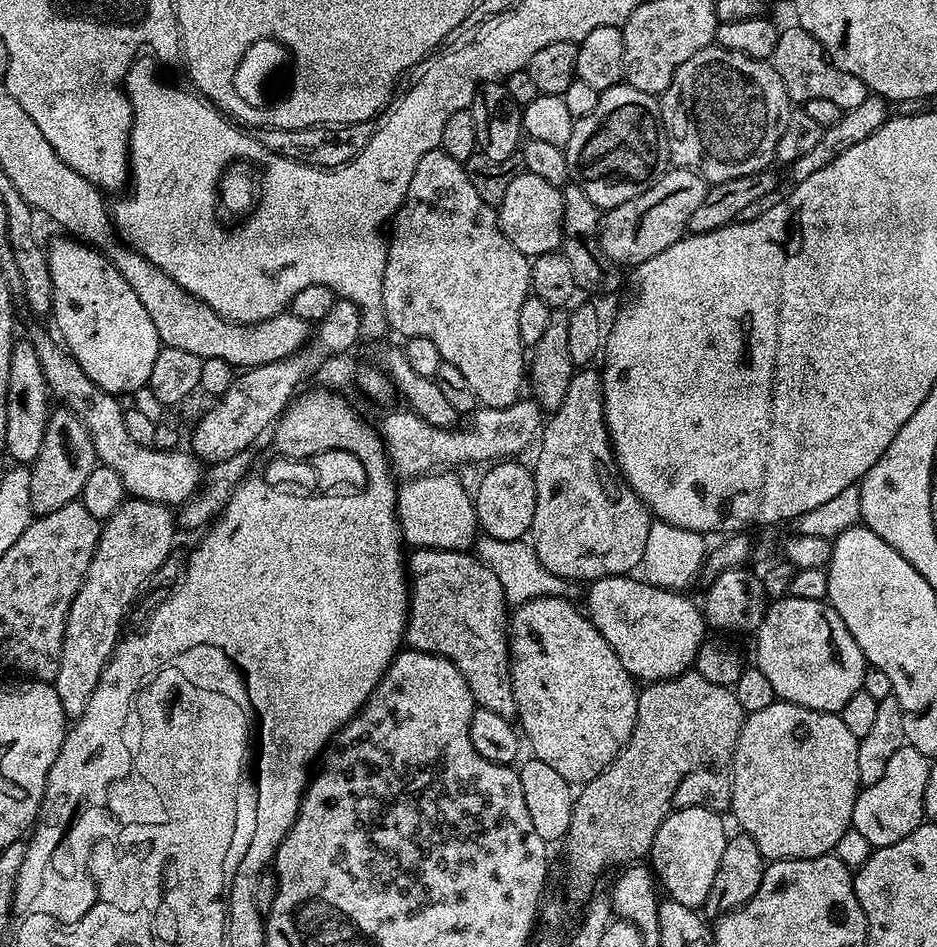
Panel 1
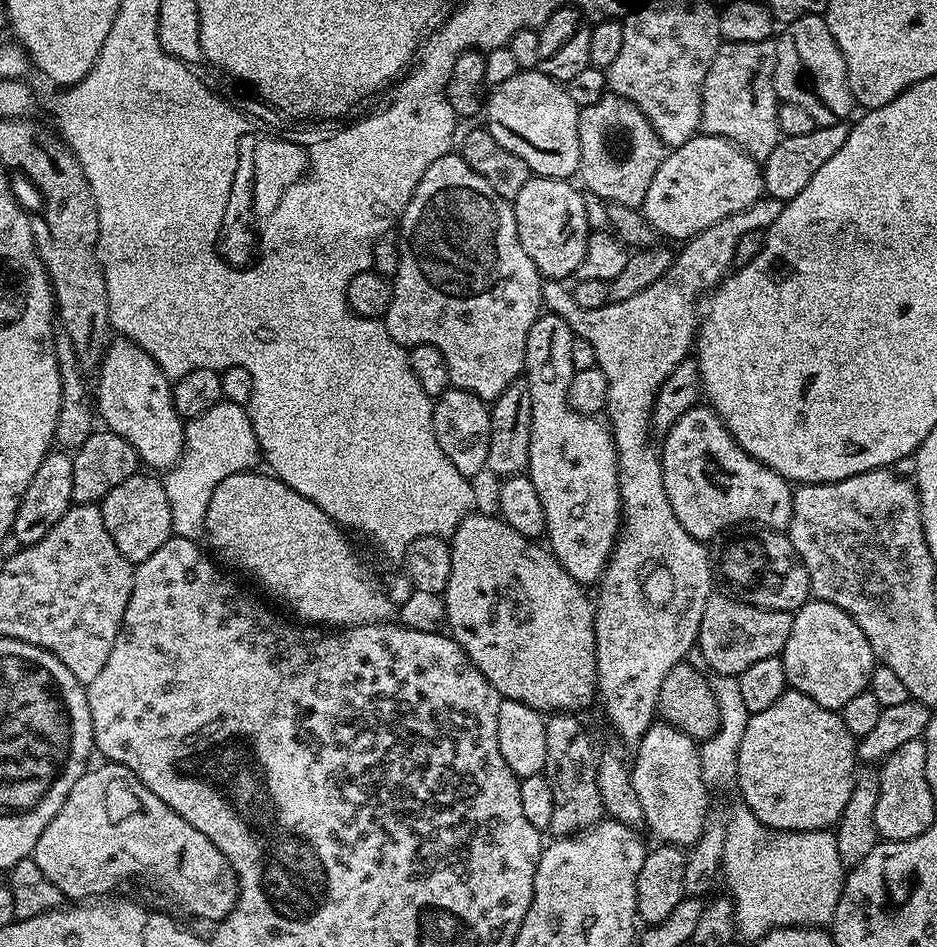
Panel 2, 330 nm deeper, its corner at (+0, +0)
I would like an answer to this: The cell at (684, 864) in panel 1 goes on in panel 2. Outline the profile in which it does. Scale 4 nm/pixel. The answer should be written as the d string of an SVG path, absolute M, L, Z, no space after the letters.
M653 722L640 743L635 745L636 761L631 761L632 781L638 793L638 802L642 802L642 814L647 831L652 831L657 841L677 846L691 846L704 833L708 816L708 795L710 789L704 782L700 765L700 749L697 741L684 732L679 732L667 722Z

